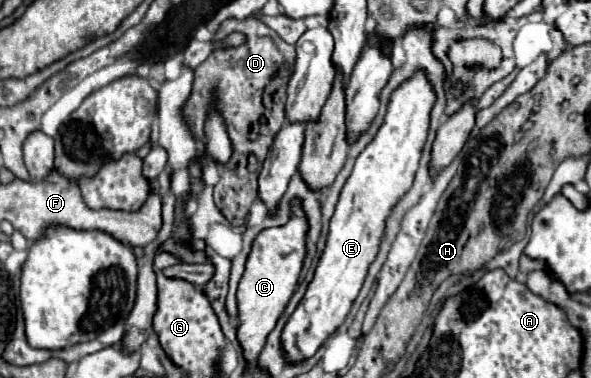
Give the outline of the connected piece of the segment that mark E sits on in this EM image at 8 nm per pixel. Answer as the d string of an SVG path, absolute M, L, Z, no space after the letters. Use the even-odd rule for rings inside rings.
M417 70L409 80L391 92L381 128L355 160L353 172L341 190L335 214L329 224L327 246L317 264L313 282L309 284L301 304L291 314L283 330L281 340L287 358L305 360L313 356L323 340L331 336L349 314L351 304L367 276L367 268L377 256L385 220L391 214L391 208L413 184L421 150L427 142L433 104L433 84L423 70Z

